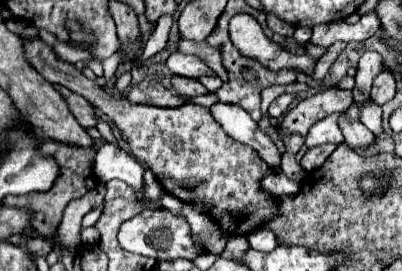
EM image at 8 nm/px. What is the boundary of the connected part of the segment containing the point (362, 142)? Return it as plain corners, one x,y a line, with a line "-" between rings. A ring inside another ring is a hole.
340,119
340,129
344,135
344,143
350,149
368,149
370,145
374,145
372,131
368,131
360,121

